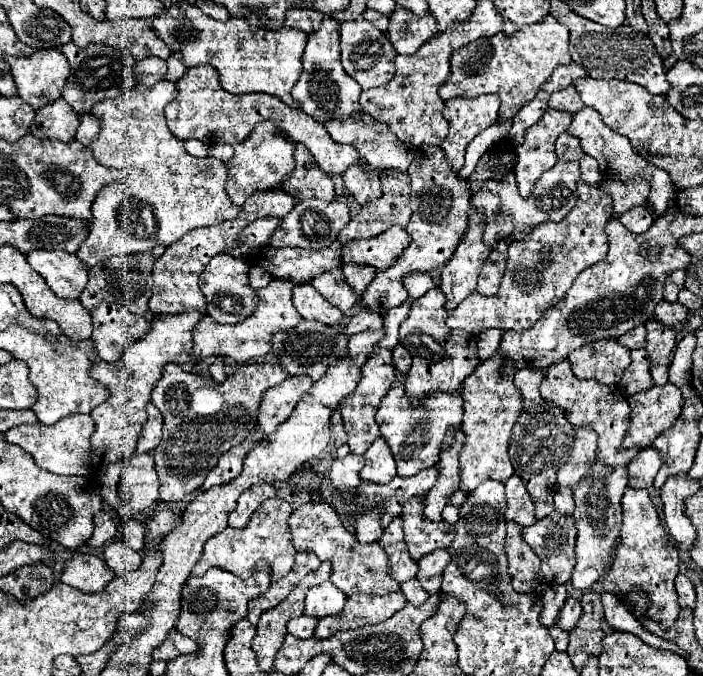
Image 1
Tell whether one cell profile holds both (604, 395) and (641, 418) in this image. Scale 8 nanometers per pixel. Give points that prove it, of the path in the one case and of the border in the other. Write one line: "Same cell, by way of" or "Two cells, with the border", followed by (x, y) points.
Two cells, with the border (627, 396), (627, 401), (631, 408), (631, 424), (624, 447), (636, 445), (641, 449)

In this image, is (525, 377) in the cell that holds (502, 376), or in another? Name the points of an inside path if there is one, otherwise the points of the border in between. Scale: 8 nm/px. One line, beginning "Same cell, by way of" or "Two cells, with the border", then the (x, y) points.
Two cells, with the border (510, 456), (509, 445), (512, 430), (518, 423), (518, 418), (523, 414), (522, 395), (514, 384), (514, 374), (516, 374), (517, 369)

